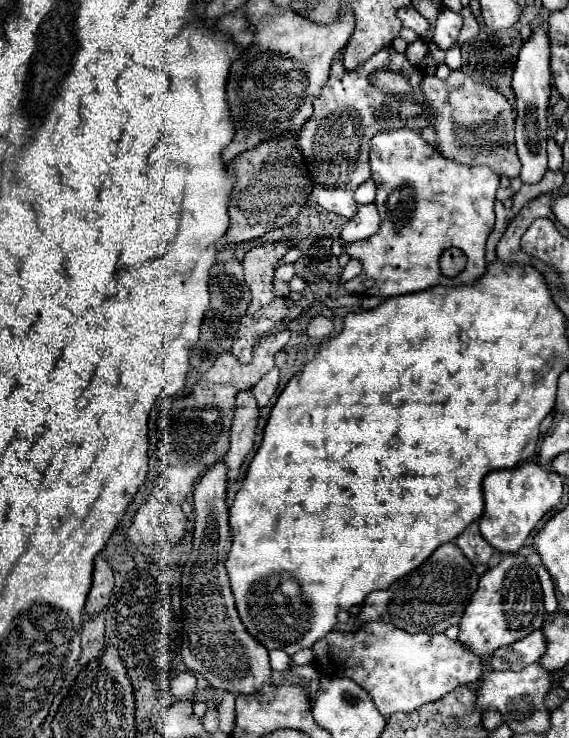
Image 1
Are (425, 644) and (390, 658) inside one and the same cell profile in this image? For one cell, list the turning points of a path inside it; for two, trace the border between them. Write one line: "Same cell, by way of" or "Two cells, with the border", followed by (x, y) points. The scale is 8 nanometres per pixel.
Same cell, by way of (409, 656)

